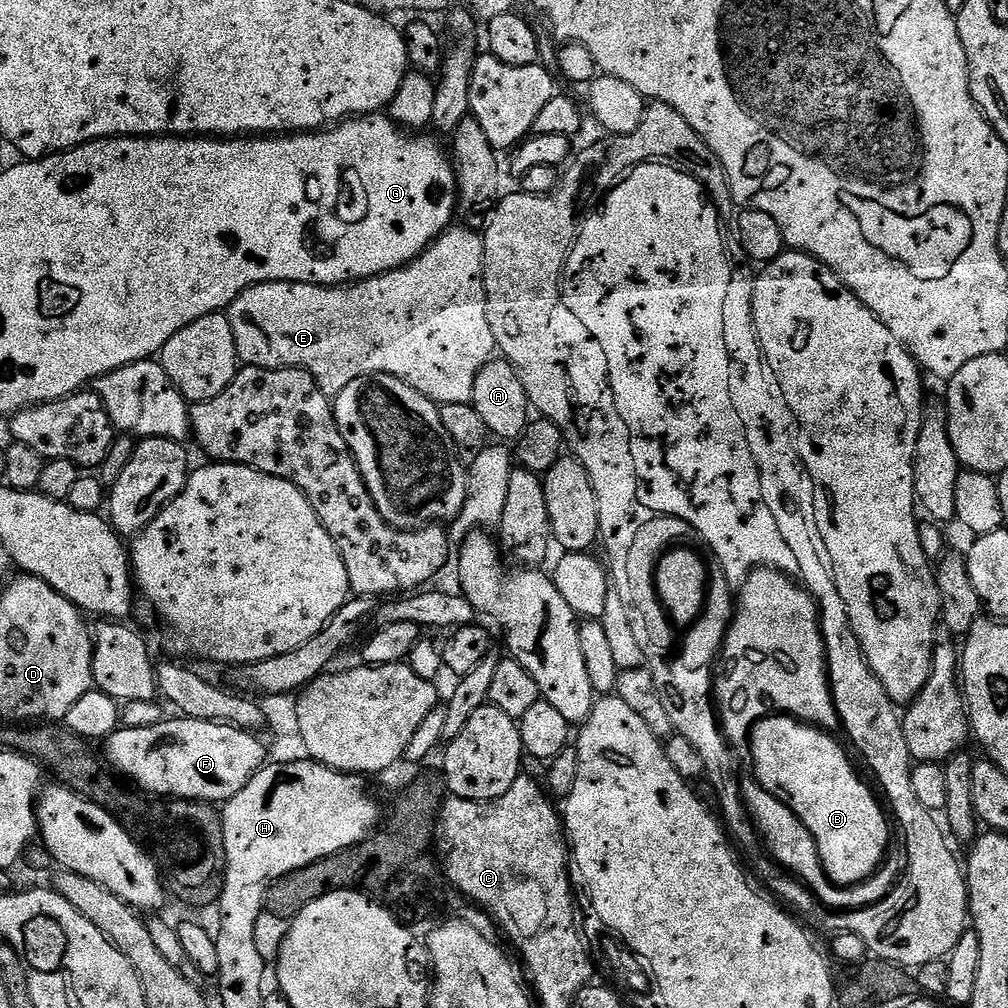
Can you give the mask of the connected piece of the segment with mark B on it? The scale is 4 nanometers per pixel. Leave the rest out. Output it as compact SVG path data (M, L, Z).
M783 714L765 716L763 720L759 720L756 725L752 727L750 733L750 745L752 744L752 766L750 766L750 768L751 771L755 773L757 782L765 788L766 791L769 791L770 794L780 799L785 806L789 807L798 819L800 819L806 826L806 830L810 830L810 834L813 835L813 838L817 842L817 852L820 855L822 864L824 865L825 874L829 876L835 884L841 886L853 886L860 885L865 880L870 879L875 875L877 869L884 863L885 856L888 855L888 847L890 843L890 829L888 830L889 817L886 815L886 812L886 817L884 817L884 812L880 809L880 804L876 801L875 794L872 793L862 781L860 781L859 774L852 769L852 764L848 761L848 756L844 753L843 746L840 745L836 739L837 737L833 735L833 733L825 732L822 728L815 728L813 724L803 723L790 716Z

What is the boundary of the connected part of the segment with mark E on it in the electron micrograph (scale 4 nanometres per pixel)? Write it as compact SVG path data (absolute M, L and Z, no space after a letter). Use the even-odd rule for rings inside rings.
M450 226L442 233L437 240L432 242L427 250L422 253L419 258L412 260L404 268L399 268L393 272L387 272L381 276L371 276L369 280L361 280L351 286L337 286L335 288L323 288L321 284L303 284L302 282L266 282L265 284L255 284L253 288L246 289L241 296L229 304L226 309L226 315L230 326L234 330L234 342L236 343L236 355L239 363L244 366L254 368L301 368L306 370L314 378L314 382L318 382L318 386L323 390L328 397L334 398L342 390L346 390L346 386L350 386L350 382L354 382L354 378L362 378L363 376L373 376L374 374L390 374L394 378L398 378L402 382L406 382L406 386L410 386L414 390L418 390L418 394L422 394L428 400L433 400L435 404L471 404L472 395L474 394L474 378L478 378L478 374L482 370L482 366L486 366L497 355L496 339L494 338L494 330L490 330L490 318L486 310L486 290L484 289L484 238L477 229L467 226Z

